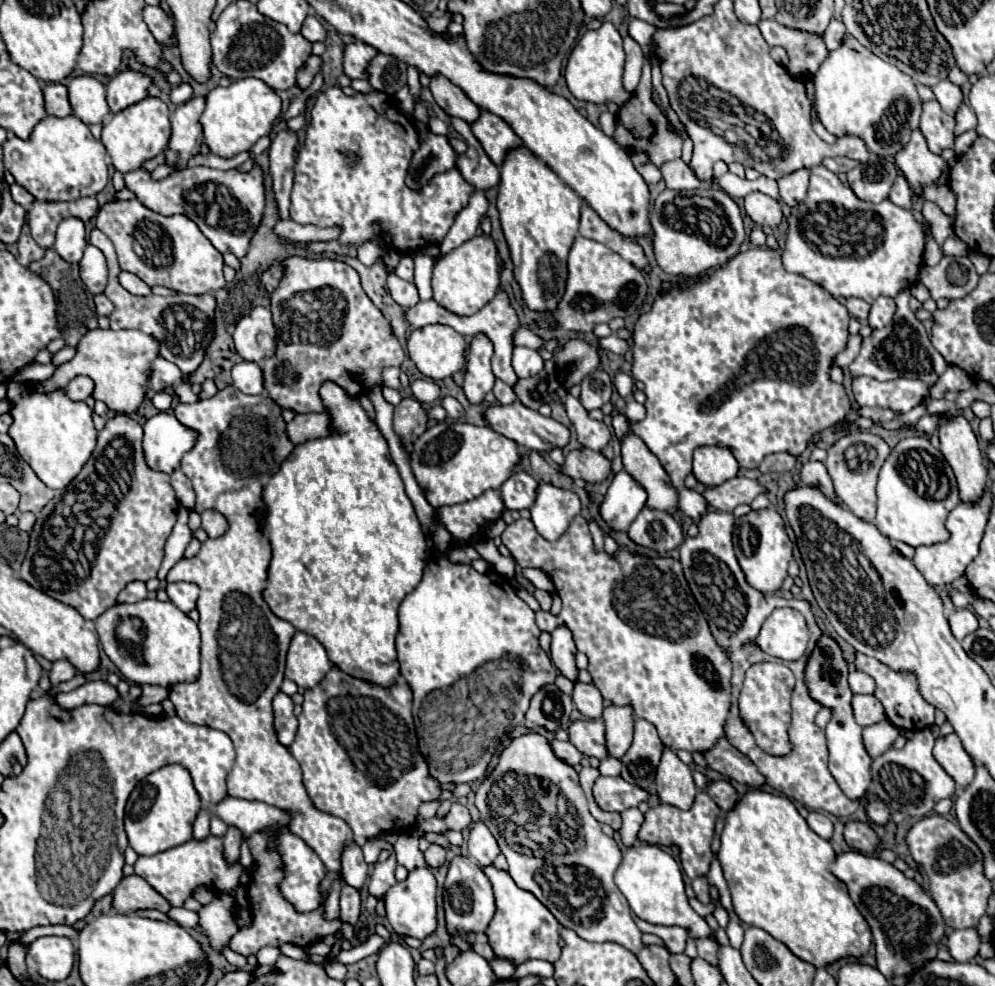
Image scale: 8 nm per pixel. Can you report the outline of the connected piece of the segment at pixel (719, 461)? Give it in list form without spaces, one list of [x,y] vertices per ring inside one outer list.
[[[698,447],[694,451],[692,473],[702,485],[716,487],[716,485],[736,477],[738,461],[730,453],[730,449],[724,449],[724,447]]]

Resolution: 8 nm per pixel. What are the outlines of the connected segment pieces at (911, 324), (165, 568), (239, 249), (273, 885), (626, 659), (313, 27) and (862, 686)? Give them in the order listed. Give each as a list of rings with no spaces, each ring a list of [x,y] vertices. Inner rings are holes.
[[[900,291],[900,295],[894,297],[898,311],[896,311],[892,323],[886,325],[884,329],[874,329],[870,337],[862,339],[858,357],[848,365],[848,371],[852,377],[866,375],[866,377],[872,377],[878,381],[910,377],[910,379],[922,379],[928,385],[934,385],[936,379],[944,373],[948,363],[932,347],[924,325],[916,319],[912,309],[908,307],[908,299],[910,299],[910,291]]]
[[[180,508],[180,511],[178,511],[178,521],[174,525],[174,531],[172,531],[172,535],[166,541],[166,555],[164,555],[162,567],[160,567],[160,571],[157,573],[157,578],[160,579],[162,585],[164,585],[168,571],[182,559],[182,553],[184,553],[186,545],[192,539],[192,531],[188,527],[188,513],[190,513],[188,509]]]
[[[258,165],[248,173],[238,169],[220,171],[210,167],[188,167],[184,171],[170,173],[160,181],[154,181],[148,171],[136,169],[126,173],[124,181],[142,205],[160,215],[186,215],[220,253],[234,253],[240,259],[248,253],[248,243],[256,233],[266,207],[264,173]]]
[[[254,833],[248,843],[250,843],[250,851],[252,851],[252,857],[254,857],[254,863],[258,865],[256,873],[254,873],[254,879],[248,887],[248,895],[250,895],[250,905],[252,905],[252,925],[250,927],[244,927],[240,929],[228,943],[228,947],[244,957],[248,955],[256,955],[262,947],[266,945],[272,945],[272,947],[278,947],[280,943],[294,943],[294,945],[300,945],[300,947],[306,947],[306,945],[312,945],[316,941],[320,941],[322,937],[326,935],[332,935],[334,931],[340,929],[340,919],[334,919],[334,921],[326,921],[322,917],[322,907],[312,911],[312,913],[298,913],[288,901],[282,899],[280,891],[278,891],[278,883],[282,879],[282,871],[280,871],[280,855],[276,851],[270,851],[266,849],[266,841],[268,837],[264,833]]]
[[[580,515],[570,523],[568,531],[558,541],[542,539],[542,535],[534,529],[534,523],[522,517],[504,529],[500,539],[518,565],[538,567],[554,581],[562,599],[562,611],[552,615],[539,610],[535,613],[536,623],[541,631],[548,633],[552,633],[559,625],[566,625],[572,631],[576,649],[590,659],[588,671],[604,699],[610,699],[614,705],[632,705],[634,715],[650,721],[658,729],[662,743],[674,751],[686,749],[690,753],[706,753],[720,737],[724,737],[724,723],[732,707],[732,663],[728,659],[728,651],[724,651],[724,647],[716,645],[716,639],[712,639],[708,621],[704,619],[696,599],[690,595],[682,565],[676,559],[648,559],[630,555],[624,547],[618,549],[616,557],[596,553],[588,523]],[[672,617],[678,619],[676,623],[680,623],[680,629],[670,627],[668,621]]]
[[[308,15],[308,19],[304,19],[304,25],[302,25],[302,31],[300,33],[310,43],[316,43],[316,41],[324,41],[326,39],[326,31],[324,31],[322,23],[314,15]]]
[[[854,669],[850,673],[850,687],[854,693],[874,693],[874,679],[868,673]]]

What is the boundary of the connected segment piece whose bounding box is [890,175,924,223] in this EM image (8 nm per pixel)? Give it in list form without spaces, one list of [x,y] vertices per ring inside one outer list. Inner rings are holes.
[[[898,175],[898,177],[896,177],[896,183],[894,183],[892,191],[890,191],[890,201],[896,203],[896,205],[900,205],[900,207],[904,207],[904,209],[912,211],[918,222],[924,222],[922,213],[912,208],[912,191],[910,191],[910,185],[908,185],[908,181],[904,179],[904,175]]]

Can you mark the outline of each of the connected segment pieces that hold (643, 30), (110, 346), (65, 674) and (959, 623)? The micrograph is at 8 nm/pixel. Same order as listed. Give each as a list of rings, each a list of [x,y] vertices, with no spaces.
[[[632,19],[630,21],[630,27],[628,27],[628,33],[642,45],[642,49],[644,49],[644,53],[646,55],[654,55],[654,51],[652,51],[652,47],[650,47],[650,35],[654,33],[654,27],[650,25],[650,23],[644,23],[644,21],[640,21],[640,19]]]
[[[92,329],[92,331],[88,331],[88,335],[84,335],[80,339],[76,357],[64,365],[60,365],[52,379],[38,383],[38,391],[48,393],[54,389],[66,387],[70,383],[70,379],[74,379],[76,375],[88,375],[96,383],[94,393],[92,393],[92,397],[96,401],[104,401],[110,411],[132,415],[142,405],[142,401],[150,389],[148,387],[150,367],[152,367],[152,359],[156,359],[160,355],[158,351],[160,351],[160,343],[156,343],[156,339],[152,339],[152,335],[148,335],[144,331]]]
[[[58,659],[52,669],[48,671],[48,677],[50,677],[50,683],[52,685],[58,685],[62,681],[68,681],[76,675],[76,667],[72,667],[72,663],[68,663],[68,659]]]
[[[956,609],[950,617],[950,629],[952,629],[952,635],[962,641],[968,633],[976,631],[978,629],[978,619],[976,615],[970,611],[970,609]]]

